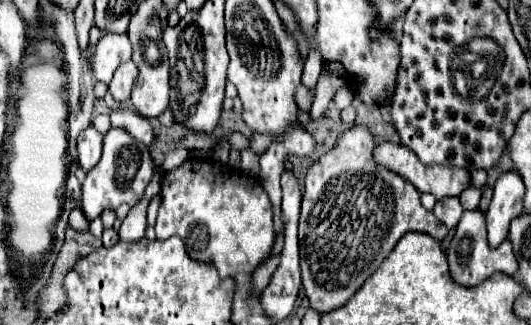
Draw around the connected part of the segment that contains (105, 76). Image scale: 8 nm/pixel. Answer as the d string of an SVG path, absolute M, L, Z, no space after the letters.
M105 34L95 48L93 54L93 76L95 80L109 84L115 68L121 62L127 62L131 58L131 42L127 34Z

